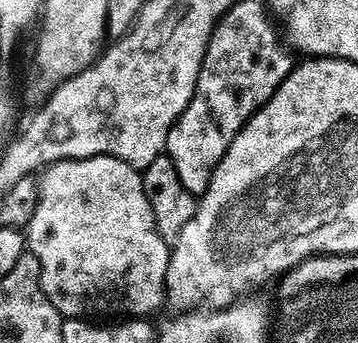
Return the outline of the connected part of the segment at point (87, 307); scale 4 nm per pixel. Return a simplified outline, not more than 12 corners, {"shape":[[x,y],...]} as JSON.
{"shape":[[141,170],[39,177],[26,245],[65,319],[166,305]]}

